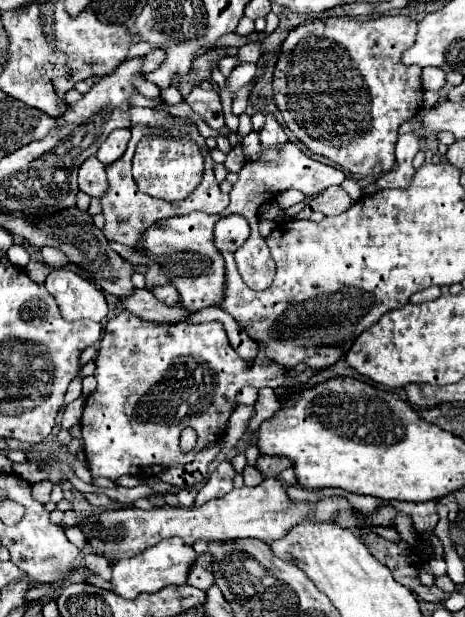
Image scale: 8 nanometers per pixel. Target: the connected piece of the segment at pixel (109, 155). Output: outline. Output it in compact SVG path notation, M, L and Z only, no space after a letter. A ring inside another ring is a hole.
M123 128L123 130L113 130L107 140L101 144L99 152L97 152L97 158L103 162L103 164L113 164L115 160L119 160L127 148L127 142L131 138L131 132L129 128Z

